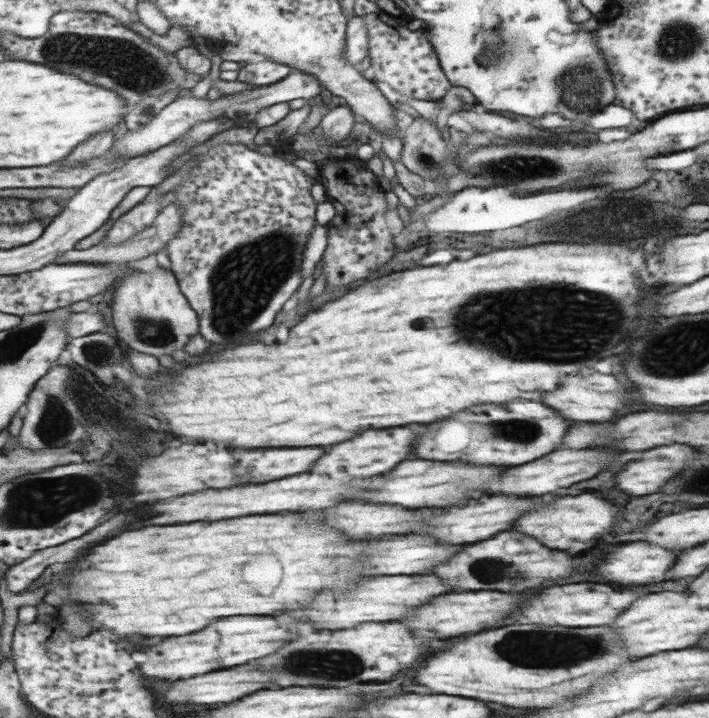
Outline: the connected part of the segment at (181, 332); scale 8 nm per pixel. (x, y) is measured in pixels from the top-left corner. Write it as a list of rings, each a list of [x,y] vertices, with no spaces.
[[[159,267],[152,273],[134,270],[128,276],[117,283],[117,290],[114,293],[116,298],[116,326],[118,326],[118,334],[124,342],[128,342],[132,348],[140,350],[140,352],[150,352],[154,356],[166,356],[166,354],[174,354],[176,350],[184,350],[190,340],[200,334],[200,316],[198,312],[192,308],[190,299],[186,298],[178,278],[174,272]]]

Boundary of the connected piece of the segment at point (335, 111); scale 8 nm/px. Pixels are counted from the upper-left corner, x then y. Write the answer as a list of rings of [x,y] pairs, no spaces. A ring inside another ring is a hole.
[[[346,105],[329,108],[315,130],[321,144],[337,144],[346,138],[354,126],[354,112]]]

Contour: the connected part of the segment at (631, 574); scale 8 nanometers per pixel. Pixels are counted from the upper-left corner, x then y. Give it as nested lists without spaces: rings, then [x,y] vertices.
[[[632,542],[628,546],[620,546],[614,554],[610,554],[606,560],[598,564],[598,576],[604,578],[604,582],[620,582],[620,584],[652,584],[652,582],[662,582],[666,580],[666,572],[676,564],[676,558],[682,550],[666,550],[660,546],[650,546],[646,542]]]

